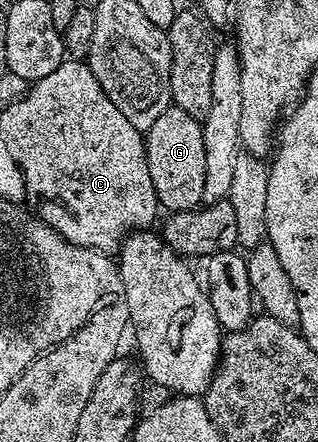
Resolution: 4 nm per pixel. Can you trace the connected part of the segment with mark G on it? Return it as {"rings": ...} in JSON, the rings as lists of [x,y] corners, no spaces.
{"rings":[[[172,104],[168,110],[161,112],[161,116],[157,116],[153,128],[145,131],[143,143],[149,176],[153,176],[153,188],[164,211],[194,210],[203,201],[206,172],[202,128],[200,119],[189,116],[189,112]]]}

